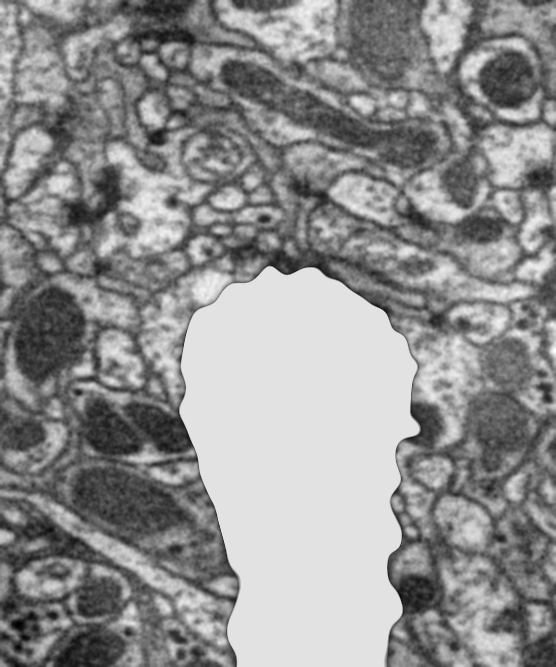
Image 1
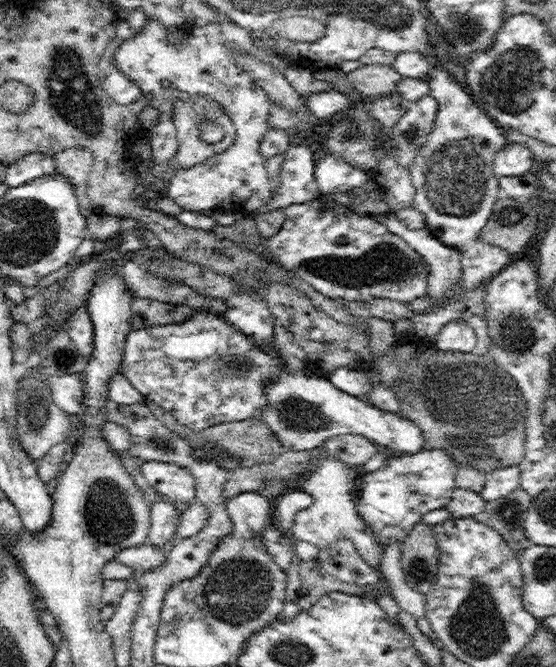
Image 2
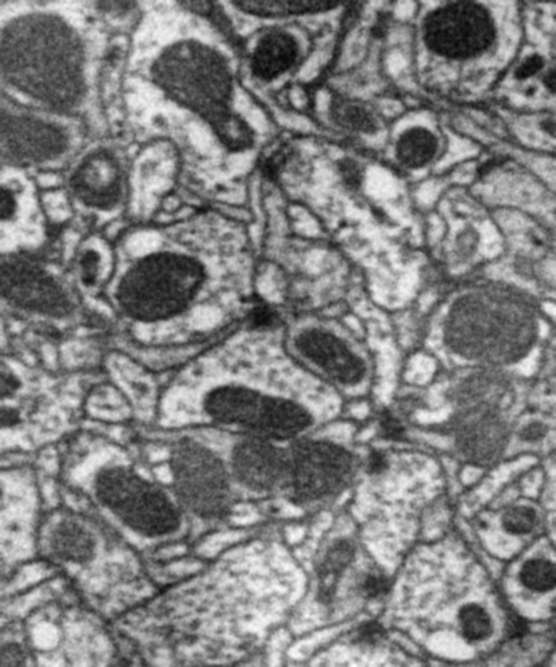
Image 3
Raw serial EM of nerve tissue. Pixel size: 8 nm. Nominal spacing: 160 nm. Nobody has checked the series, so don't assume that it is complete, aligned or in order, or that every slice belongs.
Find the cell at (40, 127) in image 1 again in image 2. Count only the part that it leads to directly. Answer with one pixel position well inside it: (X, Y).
(35, 165)

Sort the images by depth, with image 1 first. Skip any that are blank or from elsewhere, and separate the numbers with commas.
1, 2, 3

